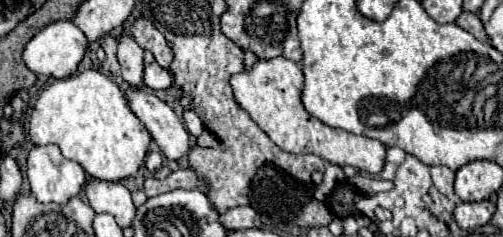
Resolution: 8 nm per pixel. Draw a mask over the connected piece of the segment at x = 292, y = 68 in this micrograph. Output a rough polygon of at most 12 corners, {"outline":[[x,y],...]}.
{"outline":[[275,57],[231,75],[235,101],[287,153],[379,173],[381,141],[301,103],[303,71]]}

